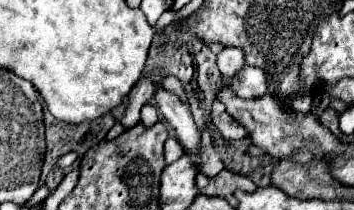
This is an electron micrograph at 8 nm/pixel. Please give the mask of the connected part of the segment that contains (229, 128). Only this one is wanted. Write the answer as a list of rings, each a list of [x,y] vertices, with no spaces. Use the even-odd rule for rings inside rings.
[[[220,100],[214,102],[212,122],[214,122],[214,126],[222,132],[222,136],[224,136],[226,140],[242,140],[242,138],[248,138],[248,136],[250,136],[250,132],[248,132],[234,116],[230,116],[230,114],[226,112],[226,106],[224,106]]]

